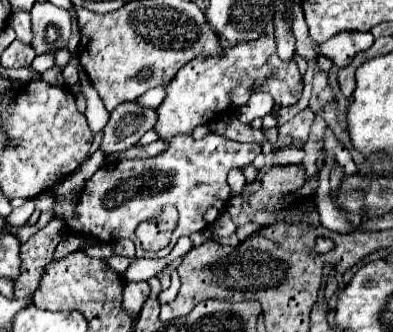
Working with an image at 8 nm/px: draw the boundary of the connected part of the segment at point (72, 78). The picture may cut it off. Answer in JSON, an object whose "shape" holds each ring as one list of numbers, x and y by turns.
{"shape":[[73,55,71,63,65,67,65,83,69,85,75,85,79,83,79,77,77,77,77,71,79,71,79,61,77,61,77,55]]}

